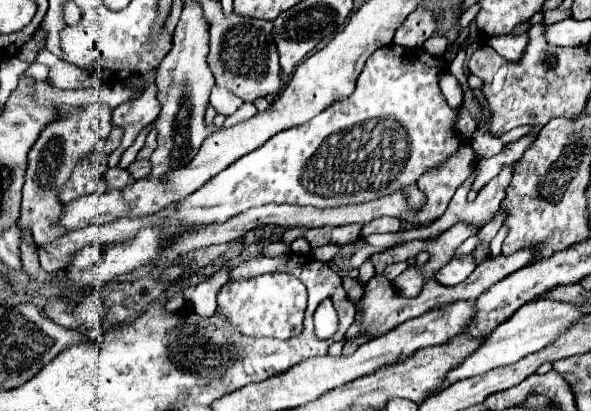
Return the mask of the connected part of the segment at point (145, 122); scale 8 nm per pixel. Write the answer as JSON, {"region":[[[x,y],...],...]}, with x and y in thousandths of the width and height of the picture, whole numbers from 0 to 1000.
{"region":[[[261,200],[244,219],[244,234],[237,234],[230,248],[203,253],[193,268],[190,307],[203,307],[210,316],[210,326],[206,326],[203,355],[183,384],[183,404],[186,409],[200,404],[200,389],[206,380],[206,370],[230,341],[230,331],[247,307],[254,307],[261,297],[267,273],[271,273],[271,248],[267,248],[267,214],[264,214]]]}

